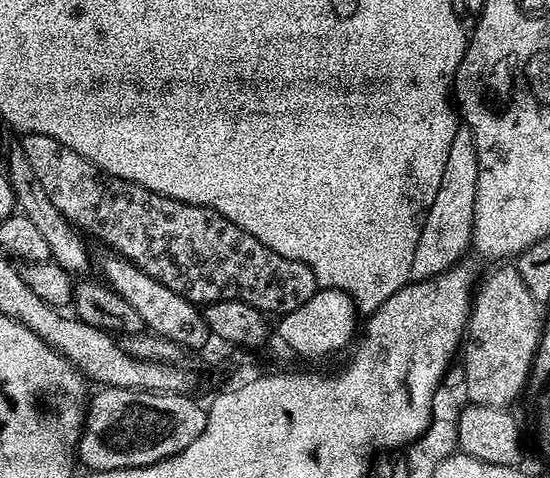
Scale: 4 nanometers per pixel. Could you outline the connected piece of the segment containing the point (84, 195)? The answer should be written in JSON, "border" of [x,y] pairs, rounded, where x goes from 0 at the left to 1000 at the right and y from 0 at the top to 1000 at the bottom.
{"border":[[[44,280],[38,303],[60,351],[60,368],[67,368],[67,385],[82,393],[82,410],[96,418],[104,444],[111,444],[118,460],[125,460],[153,492],[167,490],[176,504],[189,506],[196,525],[249,552],[264,577],[278,577],[278,586],[300,594],[300,603],[315,603],[322,619],[336,619],[336,628],[364,644],[402,628],[438,628],[487,661],[513,661],[545,644],[582,605],[580,588],[560,556],[538,540],[520,540],[496,527],[496,519],[475,510],[467,494],[453,494],[453,485],[431,477],[424,460],[402,452],[402,444],[387,435],[315,418],[247,381],[189,364],[167,339],[155,335],[155,326],[140,326],[140,318],[133,318],[133,310],[118,310],[111,293],[96,293],[96,285]]]}

